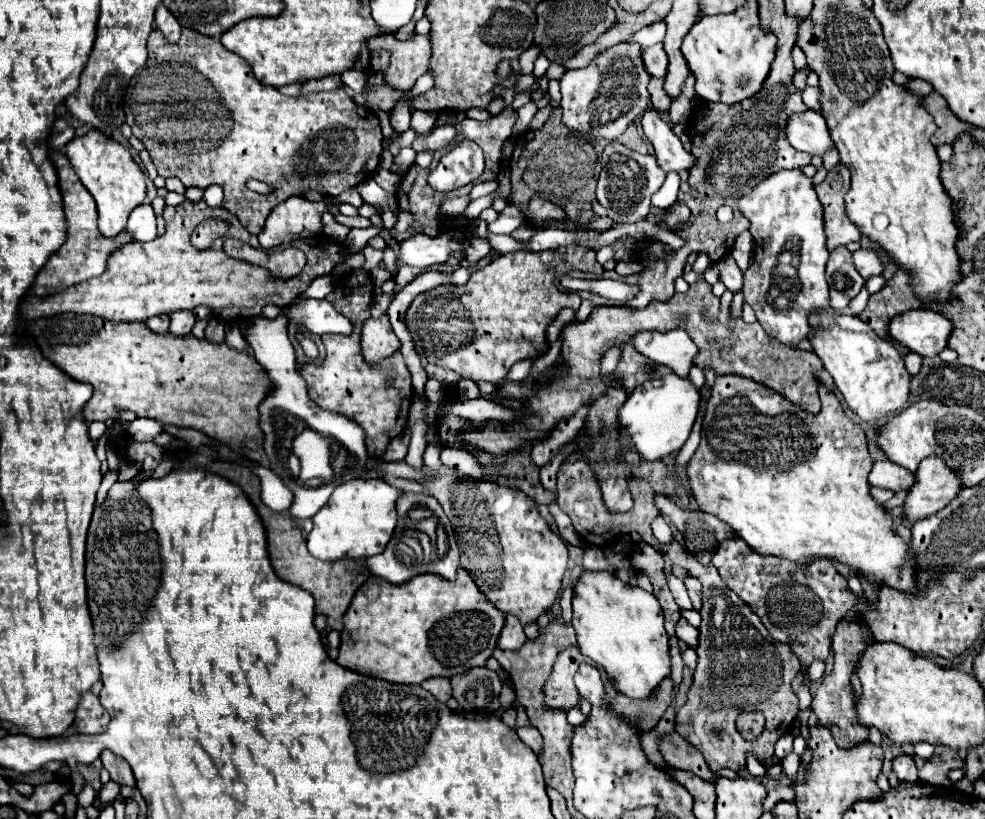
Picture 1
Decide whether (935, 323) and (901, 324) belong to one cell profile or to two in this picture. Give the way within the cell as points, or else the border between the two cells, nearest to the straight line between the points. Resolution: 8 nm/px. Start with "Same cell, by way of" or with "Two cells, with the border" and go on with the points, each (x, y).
Same cell, by way of (918, 331)

